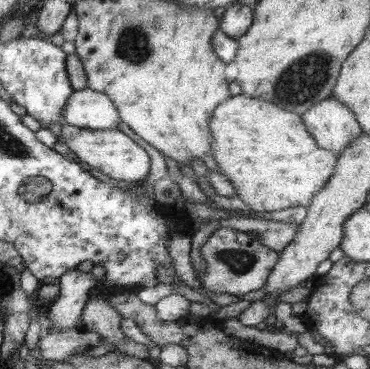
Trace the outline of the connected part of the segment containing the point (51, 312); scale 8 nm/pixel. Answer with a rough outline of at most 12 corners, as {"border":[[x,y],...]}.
{"border":[[75,269],[58,278],[60,293],[47,310],[53,331],[79,327],[98,284]]}

